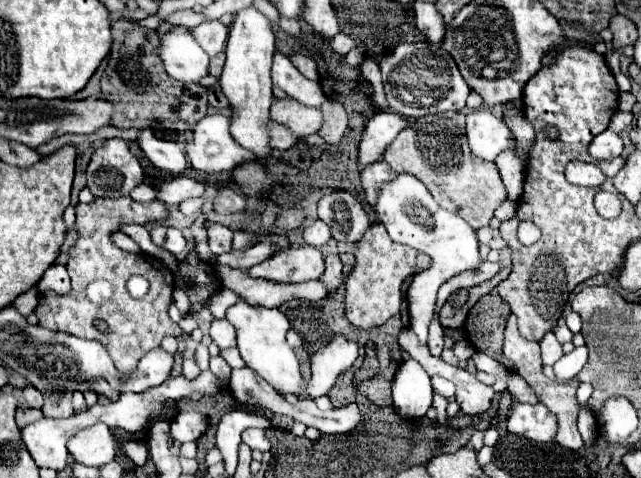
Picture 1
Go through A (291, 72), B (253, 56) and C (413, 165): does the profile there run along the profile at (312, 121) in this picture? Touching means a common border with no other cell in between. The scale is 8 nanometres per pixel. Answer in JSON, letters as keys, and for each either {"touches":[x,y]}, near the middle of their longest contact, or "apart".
{"A":{"touches":[302,103]},"B":{"touches":[269,109]},"C":"apart"}

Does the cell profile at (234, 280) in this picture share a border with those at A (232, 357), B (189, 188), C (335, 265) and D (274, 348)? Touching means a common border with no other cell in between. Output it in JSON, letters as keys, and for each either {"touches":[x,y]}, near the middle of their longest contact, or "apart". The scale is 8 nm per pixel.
{"A":"apart","B":"apart","C":{"touches":[324,284]},"D":{"touches":[258,306]}}

